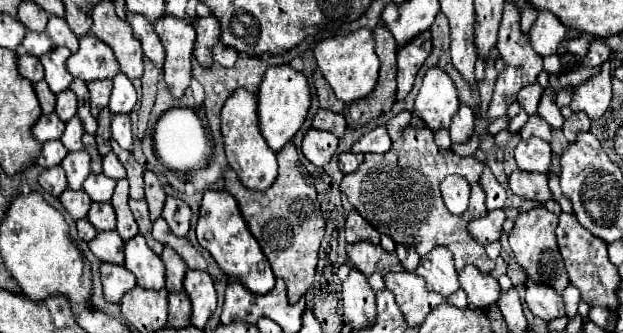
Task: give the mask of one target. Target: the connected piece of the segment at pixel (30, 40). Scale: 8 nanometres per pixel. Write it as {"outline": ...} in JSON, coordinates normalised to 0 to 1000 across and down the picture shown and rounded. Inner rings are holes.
{"outline":[[[43,96],[37,114],[37,144],[43,150],[43,162],[66,168],[79,156],[79,144],[85,144],[85,126],[79,120],[75,96]]]}

